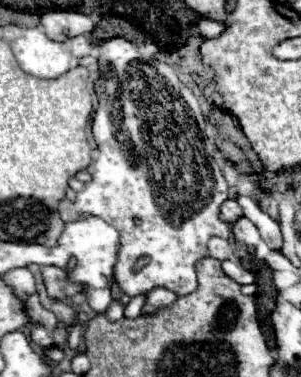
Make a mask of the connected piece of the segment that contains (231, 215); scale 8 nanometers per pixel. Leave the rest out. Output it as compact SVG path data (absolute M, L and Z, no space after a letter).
M227 198L227 200L223 202L223 206L221 206L221 218L223 218L225 222L235 222L241 214L243 214L243 212L239 212L239 206L237 206L237 202L235 202L233 198Z

